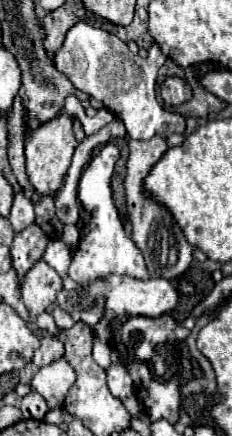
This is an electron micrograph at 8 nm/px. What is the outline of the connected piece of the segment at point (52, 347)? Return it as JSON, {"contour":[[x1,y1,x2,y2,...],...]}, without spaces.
{"contour":[[48,335,48,337,40,337,40,349,34,353,34,363,38,367,46,367,58,359,64,357,64,343,60,341,58,335]]}

